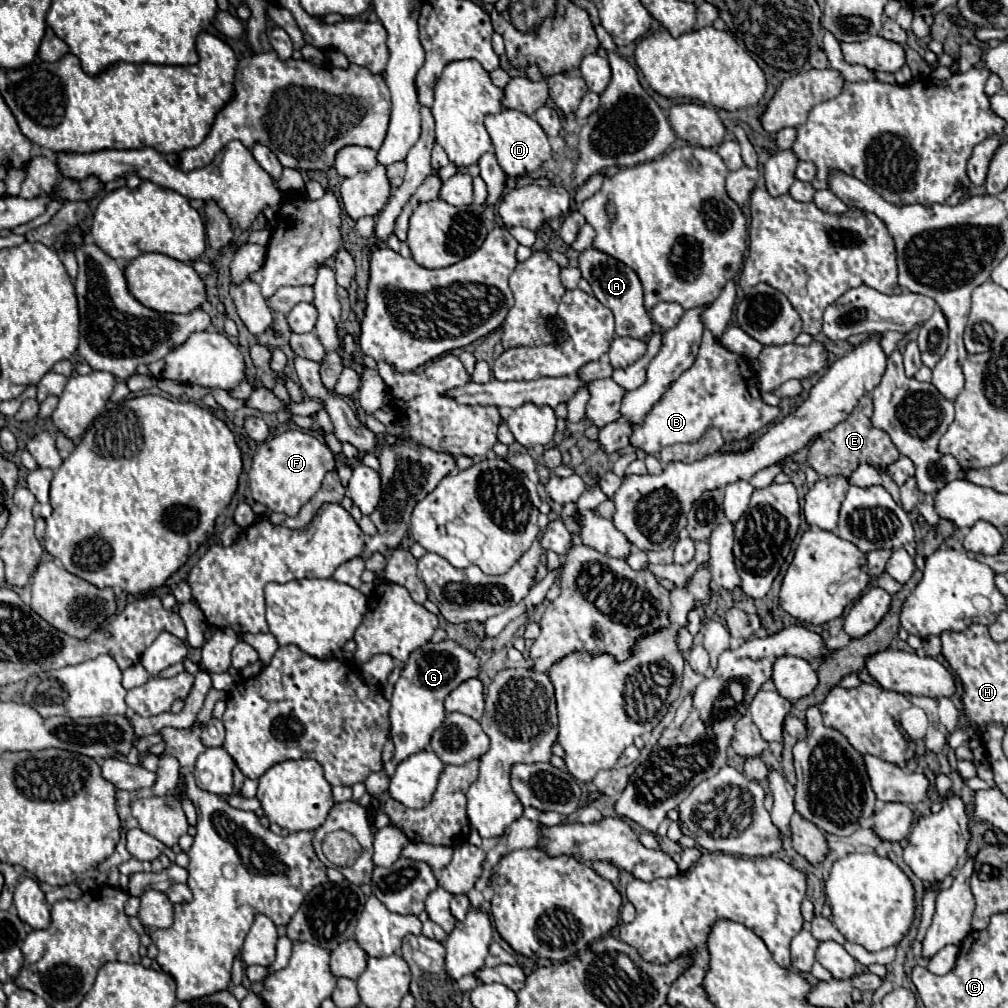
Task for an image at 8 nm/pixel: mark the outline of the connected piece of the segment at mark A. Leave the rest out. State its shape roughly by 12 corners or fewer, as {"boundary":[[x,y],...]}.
{"boundary":[[589,247],[579,269],[619,337],[649,339],[637,273]]}

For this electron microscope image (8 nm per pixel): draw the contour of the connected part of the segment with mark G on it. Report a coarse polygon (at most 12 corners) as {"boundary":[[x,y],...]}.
{"boundary":[[451,639],[409,655],[391,697],[395,743],[385,773],[423,751],[445,697],[479,677],[479,657]]}

